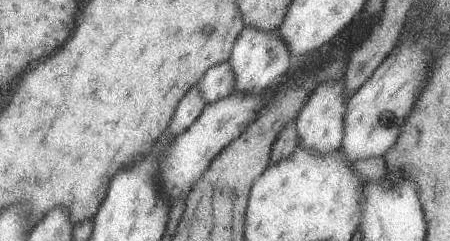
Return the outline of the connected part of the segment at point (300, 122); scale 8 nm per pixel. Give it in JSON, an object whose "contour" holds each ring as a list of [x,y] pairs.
{"contour":[[[332,79],[328,83],[322,83],[316,87],[316,91],[310,95],[303,109],[298,113],[295,121],[298,133],[298,147],[304,147],[306,151],[328,155],[341,148],[344,138],[344,113],[349,99],[344,93],[343,79]]]}

